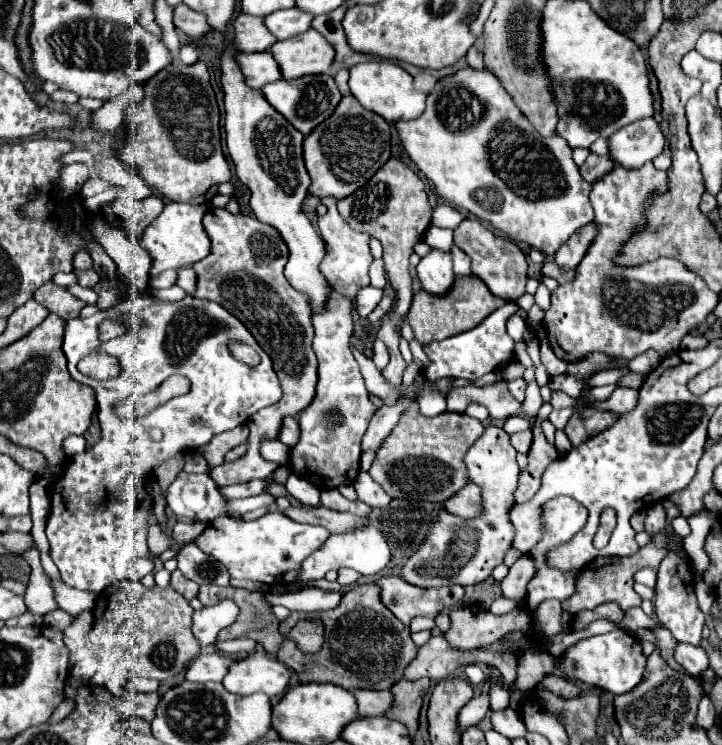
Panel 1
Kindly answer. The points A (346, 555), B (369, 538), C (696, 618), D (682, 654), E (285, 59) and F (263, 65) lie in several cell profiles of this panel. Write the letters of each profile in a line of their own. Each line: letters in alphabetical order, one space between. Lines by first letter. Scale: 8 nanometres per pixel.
A B
C
D
E
F

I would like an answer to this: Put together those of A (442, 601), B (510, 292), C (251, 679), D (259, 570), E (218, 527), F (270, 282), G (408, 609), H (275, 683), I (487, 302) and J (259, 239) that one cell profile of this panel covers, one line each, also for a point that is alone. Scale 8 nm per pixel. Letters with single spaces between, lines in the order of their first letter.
A G
B
C H
D E
F J
I

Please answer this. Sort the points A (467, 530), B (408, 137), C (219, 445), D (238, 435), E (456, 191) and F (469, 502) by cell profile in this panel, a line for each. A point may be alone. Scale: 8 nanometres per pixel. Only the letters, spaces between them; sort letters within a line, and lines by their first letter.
A
B E
C D
F

